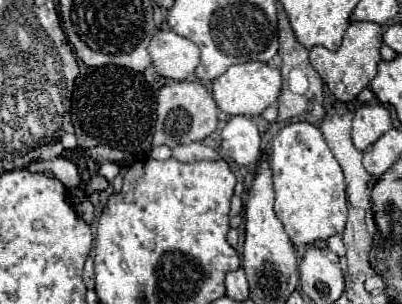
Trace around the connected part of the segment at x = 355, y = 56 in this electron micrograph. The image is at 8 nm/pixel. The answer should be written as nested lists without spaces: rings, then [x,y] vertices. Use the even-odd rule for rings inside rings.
[[[355,21],[349,25],[343,43],[337,51],[329,51],[321,45],[313,47],[309,51],[309,59],[313,69],[321,75],[321,79],[327,83],[329,91],[339,101],[353,101],[377,75],[377,65],[381,63],[381,43],[383,43],[383,27],[379,23],[371,21]]]

